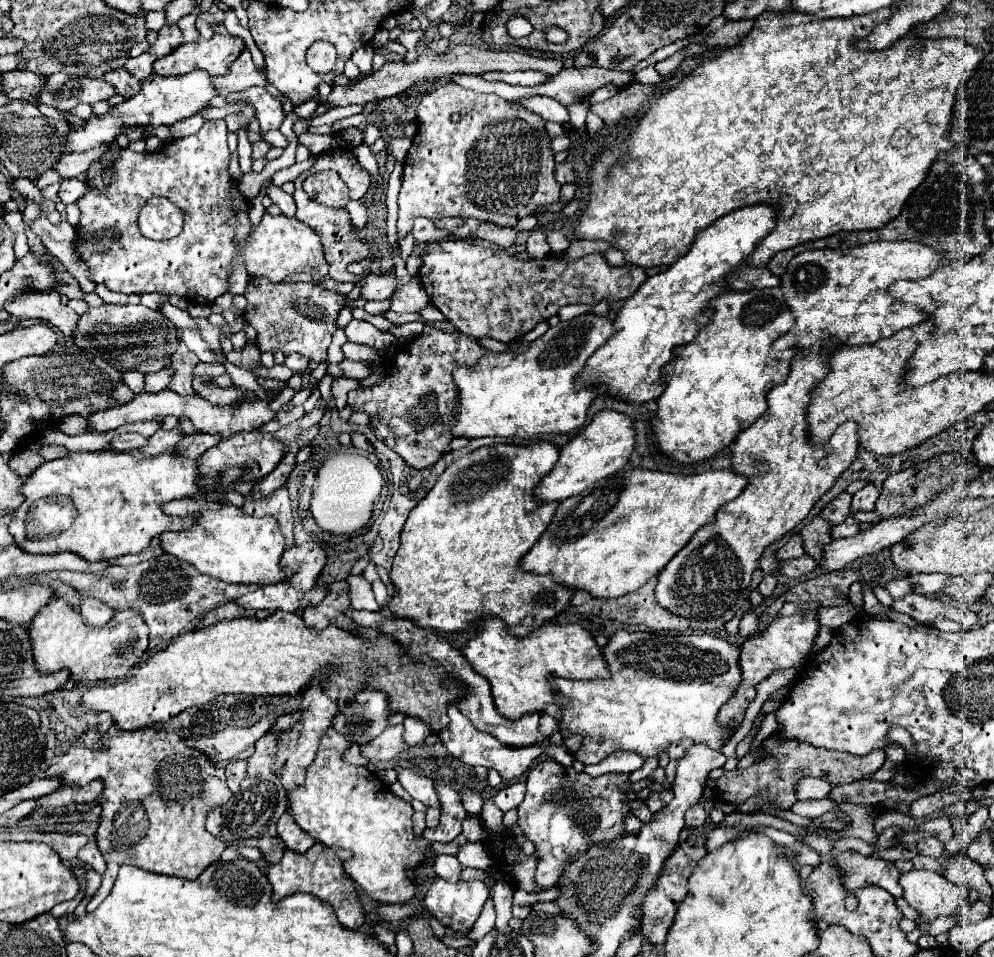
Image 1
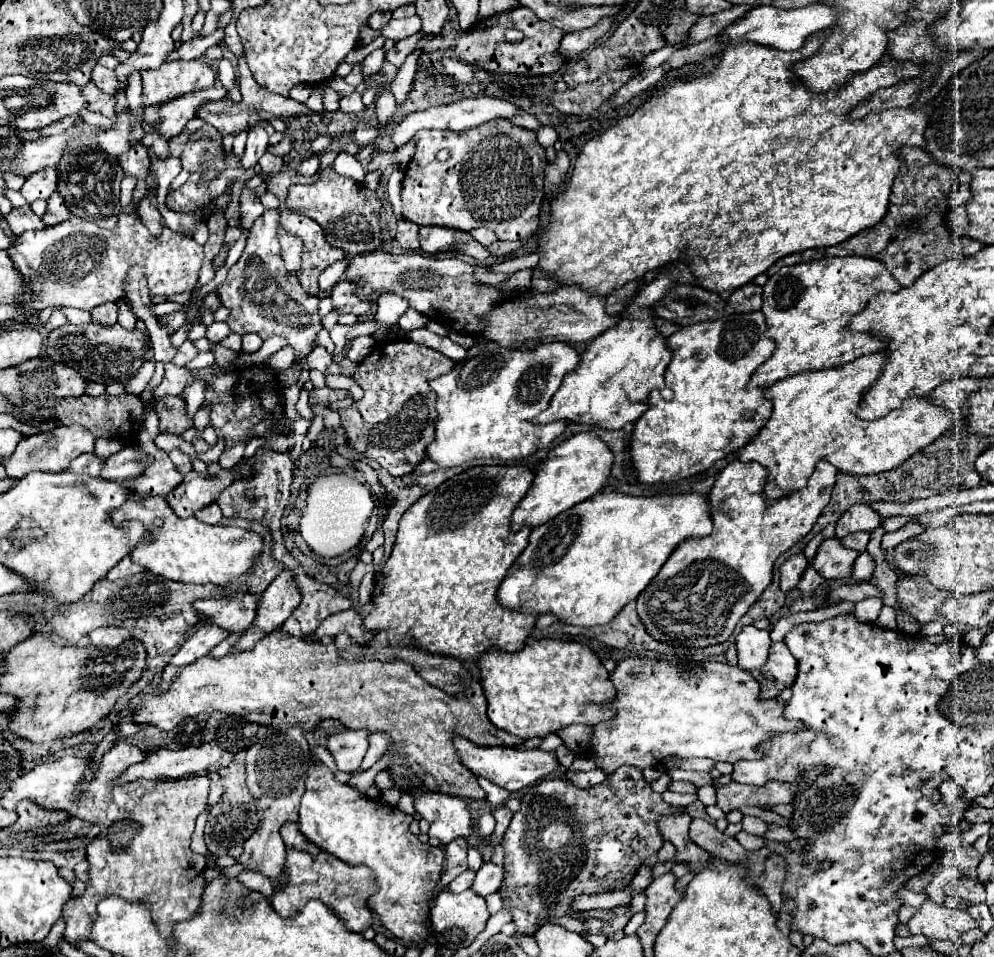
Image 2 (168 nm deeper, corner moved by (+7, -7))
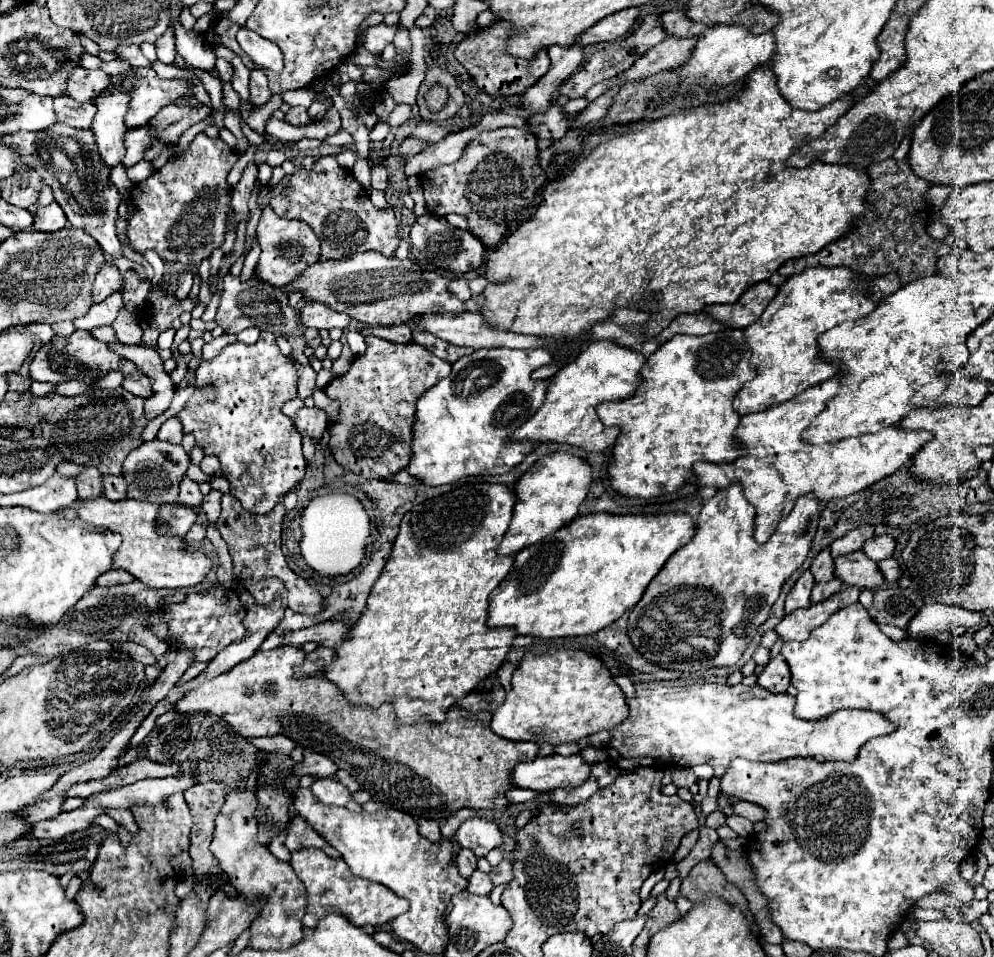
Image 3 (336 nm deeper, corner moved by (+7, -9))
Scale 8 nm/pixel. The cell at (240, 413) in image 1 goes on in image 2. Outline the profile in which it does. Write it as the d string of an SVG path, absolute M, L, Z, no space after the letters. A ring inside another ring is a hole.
M55 426L49 432L37 432L31 436L25 436L15 452L9 458L3 458L3 466L9 478L25 478L29 472L39 470L39 472L63 472L67 470L69 462L77 458L79 454L93 452L93 436L83 428L83 426Z

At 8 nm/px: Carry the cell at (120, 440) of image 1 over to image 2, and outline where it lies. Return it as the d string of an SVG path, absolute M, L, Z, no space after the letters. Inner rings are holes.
M81 454L69 464L69 472L97 476L101 472L101 466L103 466L103 460L99 460L95 454Z

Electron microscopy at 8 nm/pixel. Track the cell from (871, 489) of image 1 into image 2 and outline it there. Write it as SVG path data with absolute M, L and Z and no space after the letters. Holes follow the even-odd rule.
M857 504L853 506L839 522L837 522L837 528L835 528L835 536L841 540L845 538L847 534L851 532L857 532L857 530L875 530L881 526L881 516L867 504Z

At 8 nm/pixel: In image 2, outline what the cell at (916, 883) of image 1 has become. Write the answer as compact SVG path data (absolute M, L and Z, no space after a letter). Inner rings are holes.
M927 900L907 926L911 934L923 934L929 940L957 940L967 930L977 928L977 922L965 910L951 910Z

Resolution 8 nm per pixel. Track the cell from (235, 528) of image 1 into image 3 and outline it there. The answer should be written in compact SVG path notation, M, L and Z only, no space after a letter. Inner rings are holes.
M107 498L101 500L77 500L71 504L83 522L93 526L107 528L111 532L119 532L123 536L123 544L113 556L113 568L125 568L137 580L151 588L183 588L201 584L213 568L213 560L203 548L187 546L181 536L169 534L169 528L159 522L159 504L149 504L141 500L119 500L111 502Z

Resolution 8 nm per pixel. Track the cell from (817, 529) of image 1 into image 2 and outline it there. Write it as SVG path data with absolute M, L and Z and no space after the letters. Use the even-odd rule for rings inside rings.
M829 538L819 546L811 566L825 580L845 580L849 578L849 570L853 570L855 560L857 560L855 550L841 546L841 540L837 538Z

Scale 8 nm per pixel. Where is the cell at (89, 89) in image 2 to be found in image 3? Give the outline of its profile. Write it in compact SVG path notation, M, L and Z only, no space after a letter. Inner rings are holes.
M57 96L53 106L57 108L57 116L61 116L59 122L73 128L89 128L97 112L93 102L77 102L71 96Z

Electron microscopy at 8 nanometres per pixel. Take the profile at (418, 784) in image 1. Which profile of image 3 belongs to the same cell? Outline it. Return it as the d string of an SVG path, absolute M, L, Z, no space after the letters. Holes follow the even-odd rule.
M487 818L465 820L459 826L459 830L453 834L453 838L459 846L473 850L475 856L485 856L489 850L501 844L499 828L493 822L489 822Z

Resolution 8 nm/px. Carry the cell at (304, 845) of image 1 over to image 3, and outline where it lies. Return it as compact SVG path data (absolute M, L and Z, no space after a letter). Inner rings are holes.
M295 816L287 828L287 838L285 838L285 846L289 852L293 850L301 850L301 848L319 848L323 850L327 856L331 858L339 858L341 854L331 846L327 844L317 832L313 832L313 828L307 828L307 822L301 818L301 816Z

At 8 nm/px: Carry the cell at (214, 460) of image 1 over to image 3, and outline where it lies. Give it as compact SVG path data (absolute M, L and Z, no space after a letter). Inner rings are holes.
M163 504L161 506L161 520L171 526L171 532L177 536L185 536L187 530L197 520L197 508L185 504Z

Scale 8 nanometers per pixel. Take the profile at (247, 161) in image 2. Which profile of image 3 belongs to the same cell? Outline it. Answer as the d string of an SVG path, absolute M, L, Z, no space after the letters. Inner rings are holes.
M249 162L249 166L243 170L243 176L241 176L239 184L233 188L233 194L231 194L231 206L237 212L235 224L239 224L243 220L243 216L249 214L247 200L249 200L249 196L253 192L255 180L257 180L257 164L255 162Z

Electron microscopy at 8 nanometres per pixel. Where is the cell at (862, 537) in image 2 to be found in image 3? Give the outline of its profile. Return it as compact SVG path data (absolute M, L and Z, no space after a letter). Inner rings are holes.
M873 536L869 540L863 542L863 548L861 548L871 560L879 562L879 560L885 560L893 554L895 550L895 540L891 536Z

